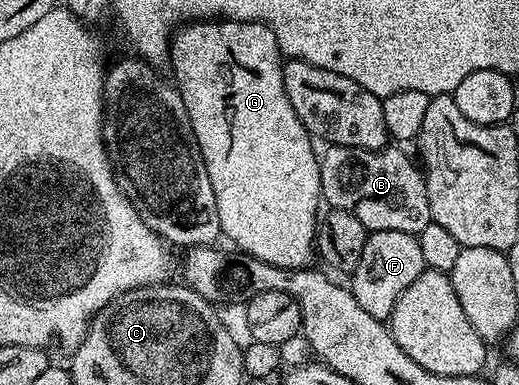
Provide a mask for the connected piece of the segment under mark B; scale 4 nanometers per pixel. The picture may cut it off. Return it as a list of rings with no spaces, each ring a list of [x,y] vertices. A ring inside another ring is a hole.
[[[340,144],[324,147],[319,156],[319,177],[326,207],[353,214],[368,232],[401,230],[410,236],[418,236],[427,224],[432,223],[427,178],[420,165],[411,164],[410,158],[399,148],[402,147],[388,146],[379,152],[370,152]]]

